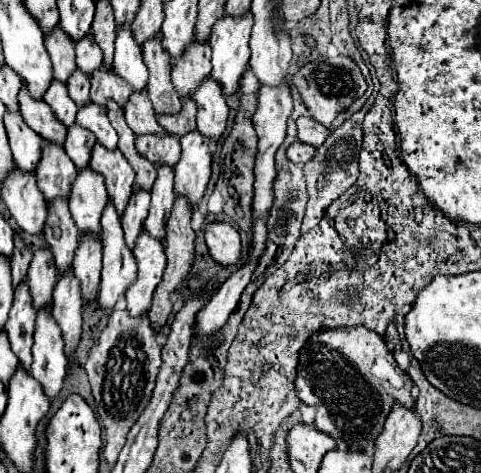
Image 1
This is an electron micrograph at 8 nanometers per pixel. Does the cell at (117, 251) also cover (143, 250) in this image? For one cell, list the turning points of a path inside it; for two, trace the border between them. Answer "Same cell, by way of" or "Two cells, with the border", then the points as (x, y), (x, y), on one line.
Two cells, with the border (123, 298), (128, 286), (136, 281), (138, 271), (137, 260), (132, 249)

